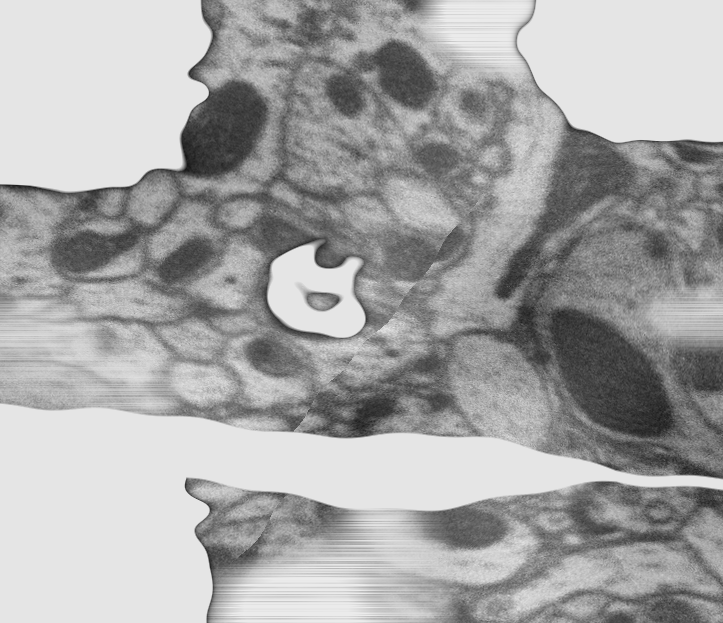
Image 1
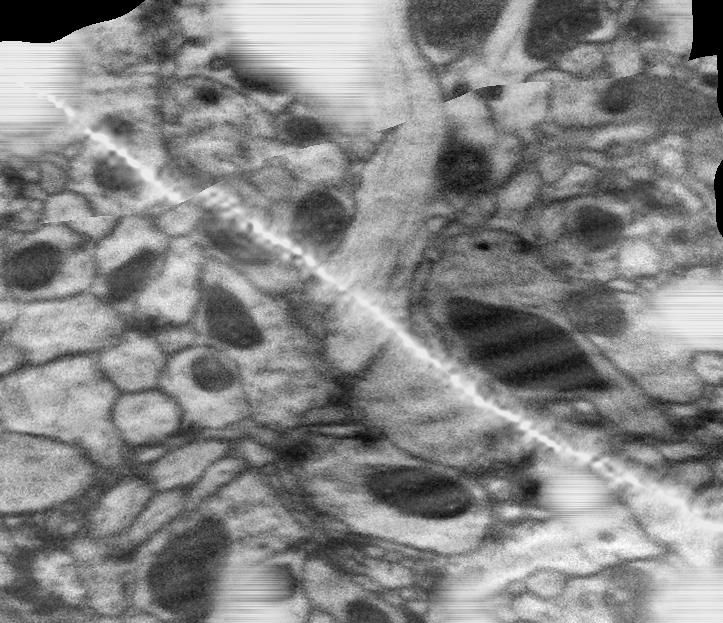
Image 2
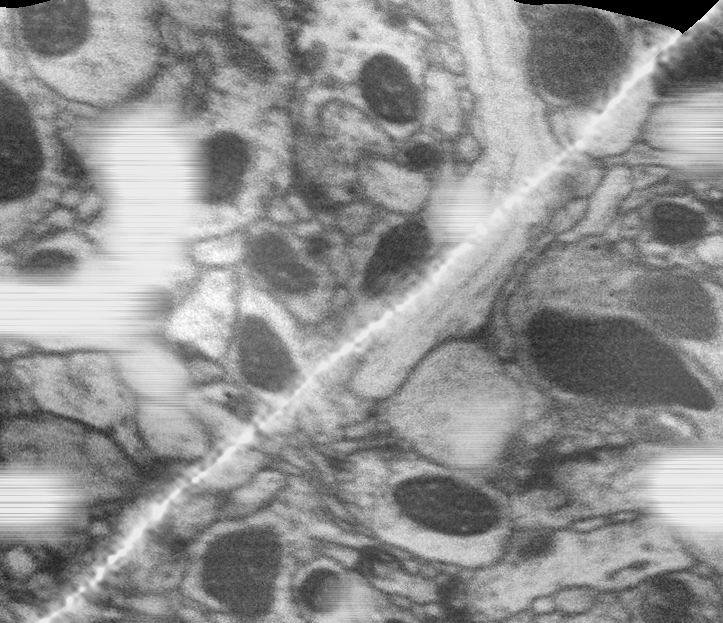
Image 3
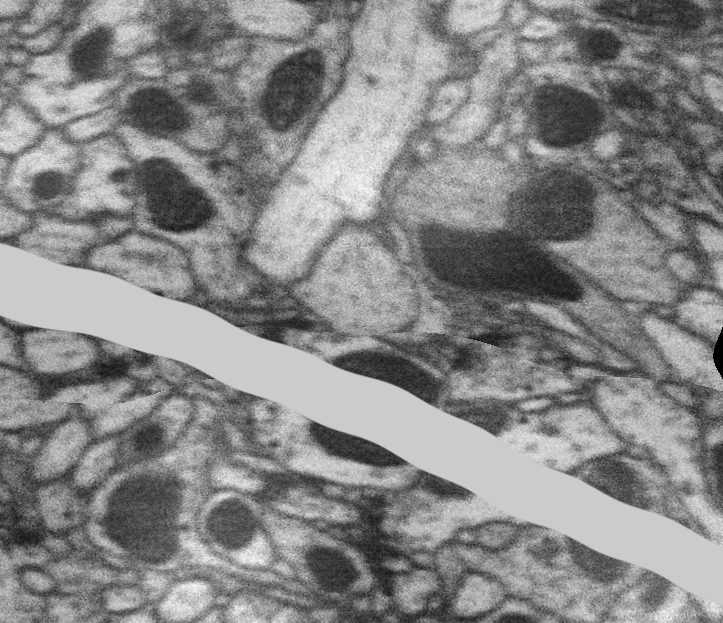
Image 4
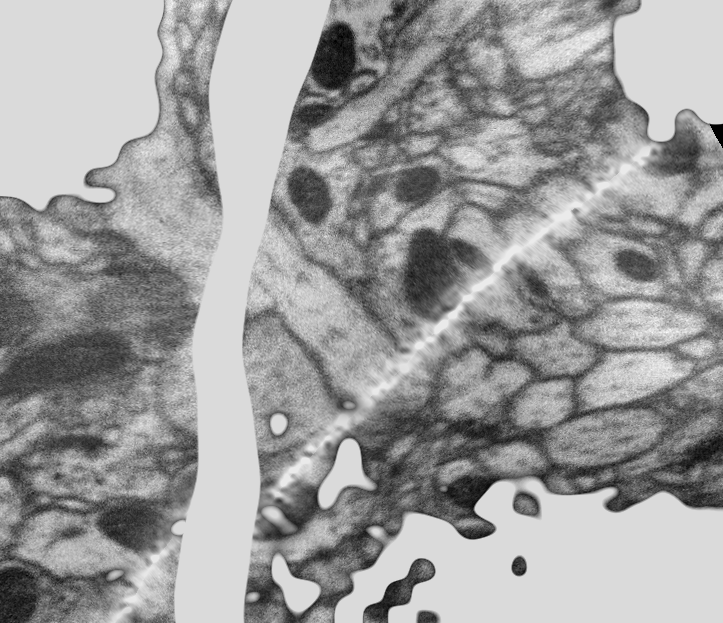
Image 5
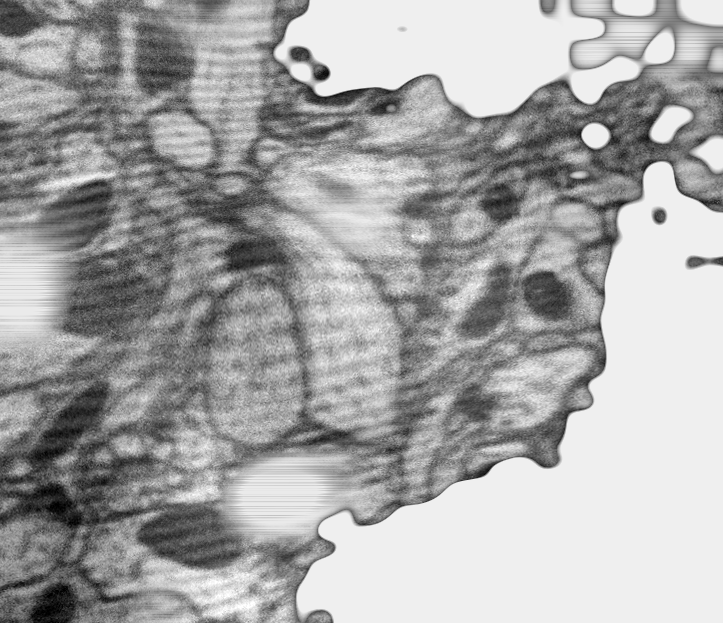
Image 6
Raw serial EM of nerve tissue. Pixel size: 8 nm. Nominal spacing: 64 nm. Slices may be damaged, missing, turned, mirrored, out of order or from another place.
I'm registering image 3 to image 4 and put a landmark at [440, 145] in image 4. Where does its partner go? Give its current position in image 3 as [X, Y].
[556, 249]

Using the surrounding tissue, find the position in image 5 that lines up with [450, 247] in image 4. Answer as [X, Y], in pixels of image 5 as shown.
[97, 341]

